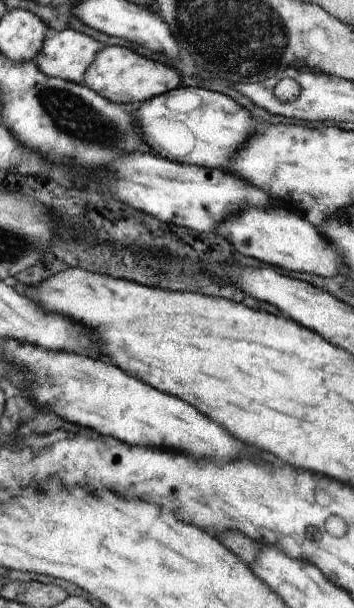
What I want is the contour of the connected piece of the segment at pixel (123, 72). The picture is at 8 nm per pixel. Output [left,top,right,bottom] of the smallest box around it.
[82,46,181,107]

